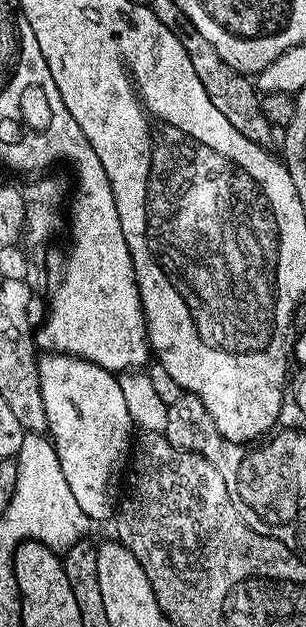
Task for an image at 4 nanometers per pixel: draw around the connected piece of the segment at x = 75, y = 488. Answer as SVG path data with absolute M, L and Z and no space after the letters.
M43 353L39 355L39 376L41 377L41 401L45 401L45 417L49 438L55 445L55 452L61 461L61 473L69 481L69 489L77 505L81 505L89 521L99 523L114 520L121 498L121 484L133 446L133 424L125 403L122 385L116 372L101 369L101 365L79 359L76 355Z

